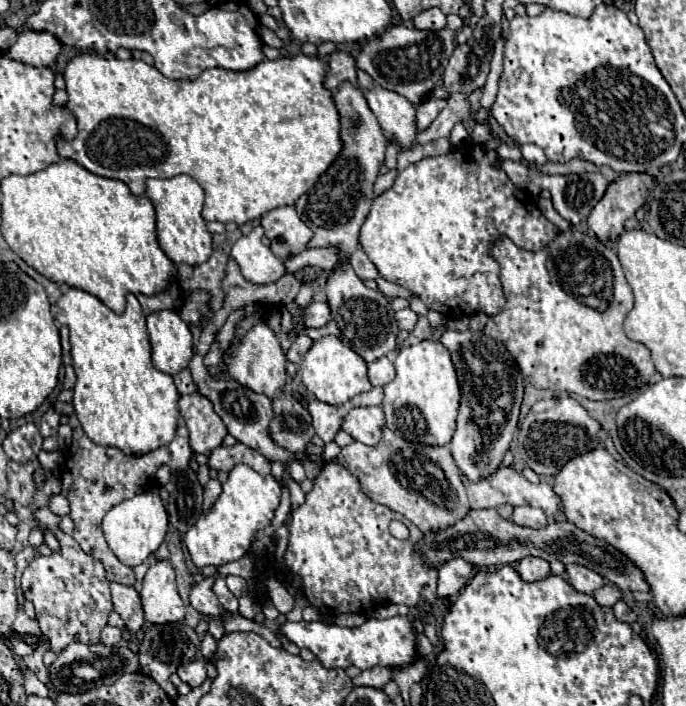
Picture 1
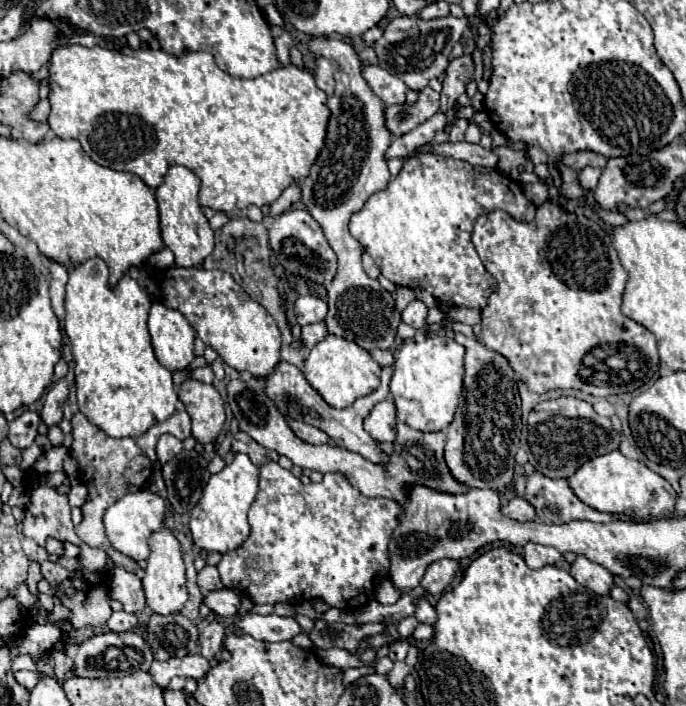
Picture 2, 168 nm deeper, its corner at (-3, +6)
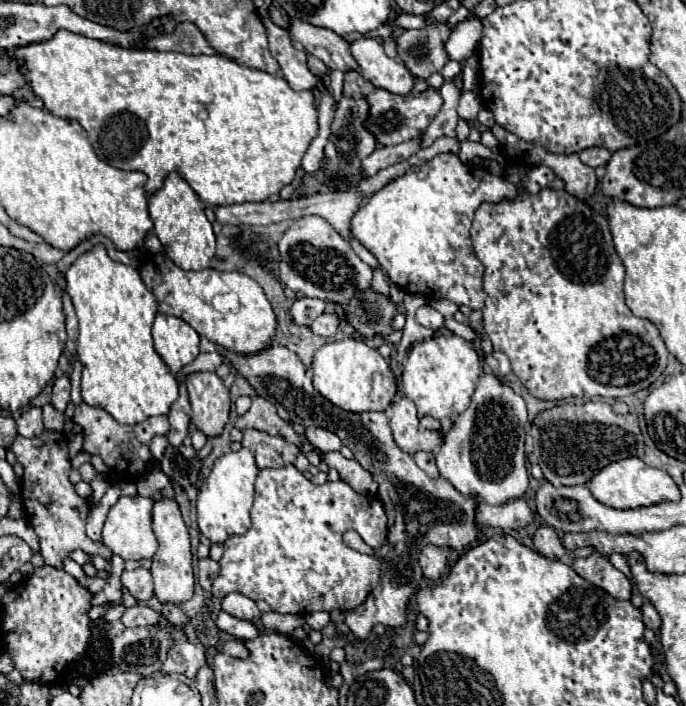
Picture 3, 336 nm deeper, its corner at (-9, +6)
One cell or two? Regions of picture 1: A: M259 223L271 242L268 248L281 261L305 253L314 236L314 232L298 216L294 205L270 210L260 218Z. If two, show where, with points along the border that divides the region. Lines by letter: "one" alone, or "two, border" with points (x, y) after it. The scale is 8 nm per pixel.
A: one

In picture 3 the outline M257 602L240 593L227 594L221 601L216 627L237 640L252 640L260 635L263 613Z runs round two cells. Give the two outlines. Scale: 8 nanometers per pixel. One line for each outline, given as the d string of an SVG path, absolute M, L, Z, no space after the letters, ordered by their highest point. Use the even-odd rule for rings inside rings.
M230 593L222 599L221 609L242 621L252 622L260 628L263 613L258 609L256 603L240 593Z
M224 610L218 612L216 618L216 627L221 630L221 632L227 632L228 635L233 636L233 639L237 640L252 640L260 635L260 628L256 627L255 624L248 621L242 621L235 616L232 616Z

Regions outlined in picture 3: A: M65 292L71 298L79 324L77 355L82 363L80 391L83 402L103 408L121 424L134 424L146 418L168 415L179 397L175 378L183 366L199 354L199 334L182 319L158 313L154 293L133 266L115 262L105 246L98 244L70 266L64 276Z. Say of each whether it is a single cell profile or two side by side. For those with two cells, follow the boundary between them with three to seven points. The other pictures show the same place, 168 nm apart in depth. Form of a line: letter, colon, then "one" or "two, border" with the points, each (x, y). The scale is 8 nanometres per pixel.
A: two, border (157, 312), (150, 330), (153, 349), (174, 375)

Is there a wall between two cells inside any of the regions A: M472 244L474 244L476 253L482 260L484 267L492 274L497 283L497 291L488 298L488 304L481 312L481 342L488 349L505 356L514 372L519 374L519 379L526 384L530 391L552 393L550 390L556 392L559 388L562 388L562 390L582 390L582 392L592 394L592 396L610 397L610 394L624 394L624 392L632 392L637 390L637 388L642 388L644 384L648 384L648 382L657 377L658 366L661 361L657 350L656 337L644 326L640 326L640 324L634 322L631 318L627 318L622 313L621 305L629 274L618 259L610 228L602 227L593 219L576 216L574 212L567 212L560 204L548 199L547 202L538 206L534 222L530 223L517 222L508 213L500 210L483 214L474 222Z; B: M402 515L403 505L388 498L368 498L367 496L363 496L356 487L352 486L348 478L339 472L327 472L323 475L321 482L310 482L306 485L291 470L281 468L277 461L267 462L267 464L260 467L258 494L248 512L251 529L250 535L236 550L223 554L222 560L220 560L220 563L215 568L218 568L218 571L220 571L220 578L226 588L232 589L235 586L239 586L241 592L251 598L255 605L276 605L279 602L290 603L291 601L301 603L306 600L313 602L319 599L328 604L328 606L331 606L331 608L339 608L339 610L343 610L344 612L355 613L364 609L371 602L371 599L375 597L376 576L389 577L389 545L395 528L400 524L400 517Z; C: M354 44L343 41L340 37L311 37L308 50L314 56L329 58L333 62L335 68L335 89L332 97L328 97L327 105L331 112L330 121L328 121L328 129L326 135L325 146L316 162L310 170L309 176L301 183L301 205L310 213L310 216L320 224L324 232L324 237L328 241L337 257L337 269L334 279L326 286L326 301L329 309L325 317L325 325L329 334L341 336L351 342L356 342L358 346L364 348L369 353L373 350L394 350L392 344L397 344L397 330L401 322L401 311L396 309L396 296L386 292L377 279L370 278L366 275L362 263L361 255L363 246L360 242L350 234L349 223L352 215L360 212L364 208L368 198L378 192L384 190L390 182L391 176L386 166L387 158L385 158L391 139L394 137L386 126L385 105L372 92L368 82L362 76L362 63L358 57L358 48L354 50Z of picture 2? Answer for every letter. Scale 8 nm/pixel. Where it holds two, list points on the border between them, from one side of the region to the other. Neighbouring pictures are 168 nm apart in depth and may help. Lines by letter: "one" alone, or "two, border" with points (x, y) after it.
A: one
B: one
C: one

